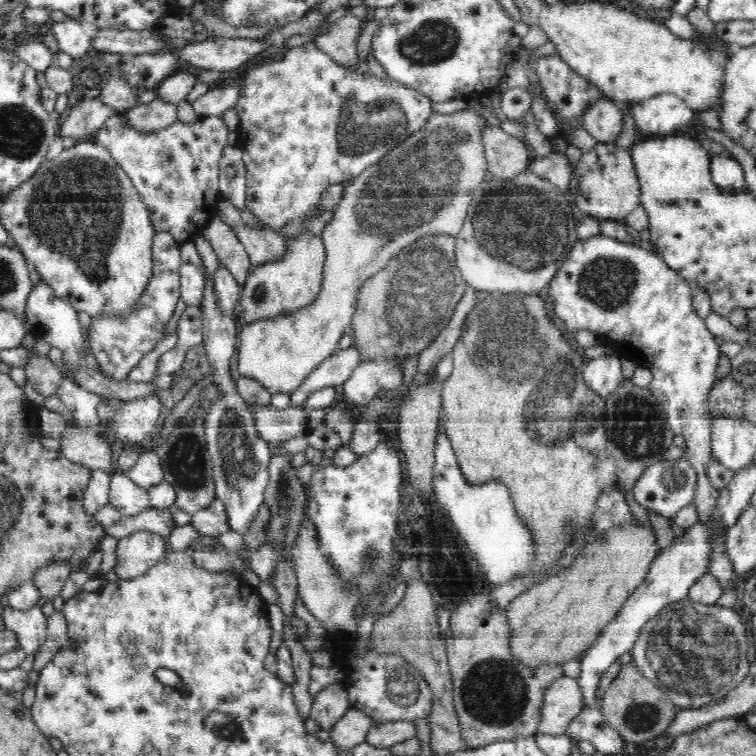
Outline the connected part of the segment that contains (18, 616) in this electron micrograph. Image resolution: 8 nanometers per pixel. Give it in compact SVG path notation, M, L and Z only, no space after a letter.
M38 605L28 610L4 607L2 618L19 640L19 648L26 654L35 654L47 639L47 617Z

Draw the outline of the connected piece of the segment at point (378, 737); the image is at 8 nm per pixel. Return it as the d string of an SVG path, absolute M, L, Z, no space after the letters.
M398 720L374 725L366 736L366 742L378 748L390 748L416 736L414 721Z

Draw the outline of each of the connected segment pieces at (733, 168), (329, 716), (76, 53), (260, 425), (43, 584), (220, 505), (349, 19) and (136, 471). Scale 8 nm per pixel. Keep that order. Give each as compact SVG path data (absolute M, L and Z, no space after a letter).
M726 151L718 155L712 154L711 176L722 190L740 192L746 185L742 166Z
M336 683L322 688L315 695L310 718L319 724L320 730L330 732L332 726L350 710L347 692L344 687Z
M68 18L63 22L53 23L52 32L60 44L60 50L72 54L75 59L91 49L92 38L82 31L81 21Z
M248 405L247 409L255 418L255 427L259 436L268 444L274 445L294 436L307 436L309 411L304 408L289 406L276 409L272 405Z
M69 562L48 564L36 570L32 581L45 599L54 599L60 595L65 583L74 567Z
M217 498L212 504L208 504L202 510L191 515L190 524L201 534L211 537L224 534L231 529L228 524L225 504Z
M351 14L341 16L332 23L328 32L317 36L313 43L328 53L334 63L357 69L359 57L356 43L364 25L365 20L360 17Z
M143 448L139 457L126 472L138 486L148 490L151 486L164 481L164 471L157 451L151 448Z

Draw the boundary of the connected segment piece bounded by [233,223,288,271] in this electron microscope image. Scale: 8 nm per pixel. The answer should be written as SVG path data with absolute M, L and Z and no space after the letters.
M244 223L233 228L233 232L238 236L250 257L252 263L250 271L267 264L268 261L282 260L288 252L284 236L269 227L263 230L262 228L252 228Z

